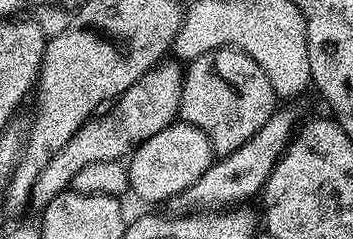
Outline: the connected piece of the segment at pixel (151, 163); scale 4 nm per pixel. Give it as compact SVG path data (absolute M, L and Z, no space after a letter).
M175 120L164 132L156 132L156 136L148 136L139 146L134 147L128 158L126 171L130 181L130 190L142 202L169 203L170 199L178 197L216 161L216 155L208 136L200 132L192 124Z

